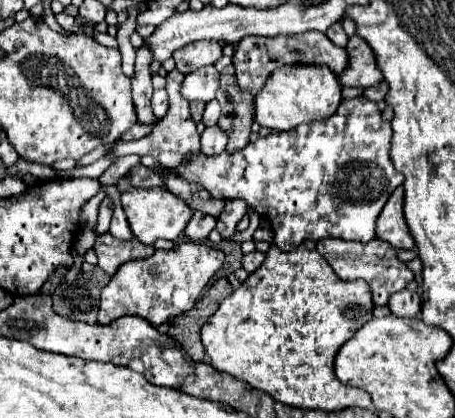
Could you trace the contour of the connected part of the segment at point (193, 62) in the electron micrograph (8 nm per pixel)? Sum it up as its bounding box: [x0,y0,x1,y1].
[172,40,223,74]

